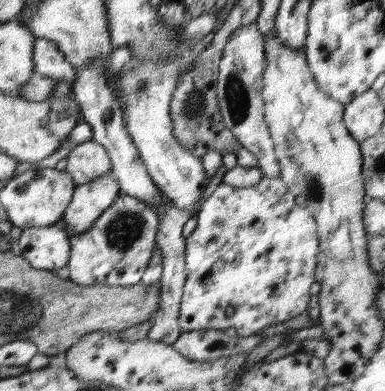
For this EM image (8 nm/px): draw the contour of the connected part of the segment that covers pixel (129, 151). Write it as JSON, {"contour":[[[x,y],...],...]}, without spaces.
{"contour":[[[97,58],[97,60],[81,66],[81,68],[76,68],[76,76],[71,90],[72,94],[75,95],[76,102],[82,108],[82,122],[91,126],[91,140],[107,148],[113,164],[111,174],[119,181],[121,194],[135,196],[138,200],[143,200],[156,213],[159,213],[159,206],[163,204],[163,194],[152,182],[146,165],[142,162],[140,153],[126,130],[119,102],[116,100],[112,88],[108,86],[107,80],[103,75],[101,60]]]}

